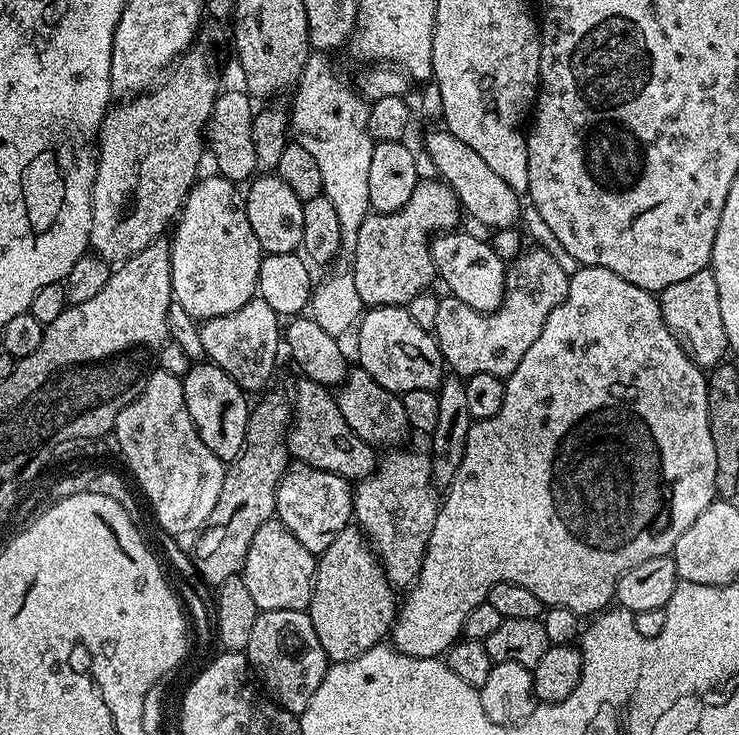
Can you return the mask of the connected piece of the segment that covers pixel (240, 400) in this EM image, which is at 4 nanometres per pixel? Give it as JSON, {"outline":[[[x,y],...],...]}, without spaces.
{"outline":[[[211,362],[193,363],[182,379],[186,406],[190,410],[190,418],[202,442],[210,446],[210,450],[219,460],[235,460],[236,455],[242,450],[248,429],[250,400],[244,389],[239,388],[217,364]]]}

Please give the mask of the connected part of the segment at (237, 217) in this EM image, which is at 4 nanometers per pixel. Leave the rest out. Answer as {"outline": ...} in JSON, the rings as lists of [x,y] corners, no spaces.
{"outline":[[[211,175],[192,185],[170,236],[172,298],[198,322],[234,314],[254,299],[262,259],[260,243],[246,218],[241,189],[222,175]]]}

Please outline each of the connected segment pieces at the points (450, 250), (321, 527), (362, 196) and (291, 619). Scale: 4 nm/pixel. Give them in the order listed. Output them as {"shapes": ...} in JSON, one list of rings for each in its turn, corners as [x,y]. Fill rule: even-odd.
{"shapes":[[[[453,230],[441,232],[432,242],[432,261],[436,267],[439,283],[448,287],[447,291],[454,298],[466,302],[479,312],[493,312],[502,306],[504,301],[504,287],[508,269],[506,262],[498,258],[487,239],[479,240],[468,232]]],[[[289,463],[276,487],[276,514],[279,520],[306,550],[319,557],[353,523],[352,494],[354,488],[343,476],[330,470],[318,470],[309,464]]],[[[312,54],[309,55],[308,64],[304,68],[304,74],[298,81],[298,89],[300,93],[296,96],[296,112],[294,108],[294,115],[290,120],[290,128],[294,133],[295,143],[302,146],[302,150],[308,151],[314,158],[314,162],[318,165],[318,170],[322,173],[322,186],[324,187],[323,195],[326,198],[330,198],[330,202],[334,202],[334,210],[338,213],[338,222],[342,225],[342,238],[344,239],[345,245],[355,245],[356,239],[358,238],[358,230],[362,226],[362,222],[372,212],[370,206],[370,154],[374,154],[374,141],[372,139],[372,131],[368,128],[368,108],[366,107],[365,101],[361,99],[359,95],[351,87],[347,88],[346,85],[340,84],[338,77],[332,73],[332,68],[328,65],[329,57],[324,54]]],[[[298,610],[260,612],[254,630],[250,630],[246,655],[251,669],[258,680],[260,675],[259,683],[267,689],[271,699],[293,714],[306,710],[330,663],[322,650],[322,642],[318,642],[318,634],[314,634],[314,622],[310,622],[307,611]]]]}

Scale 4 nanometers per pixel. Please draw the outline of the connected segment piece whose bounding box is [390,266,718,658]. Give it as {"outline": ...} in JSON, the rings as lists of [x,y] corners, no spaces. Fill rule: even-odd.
{"outline":[[[577,267],[568,277],[566,298],[550,318],[546,318],[542,334],[538,334],[534,346],[526,350],[522,362],[518,362],[518,370],[504,380],[502,410],[498,410],[494,418],[475,421],[468,431],[462,466],[458,466],[458,474],[454,474],[454,482],[443,493],[442,503],[436,510],[434,530],[428,539],[422,570],[416,583],[407,589],[405,596],[408,597],[405,600],[403,597],[399,605],[396,623],[390,633],[392,647],[414,658],[443,657],[461,639],[466,614],[470,614],[474,606],[485,603],[490,590],[498,586],[498,582],[526,586],[526,590],[533,592],[548,608],[574,610],[581,618],[605,611],[616,599],[616,587],[622,574],[634,570],[634,566],[642,566],[642,562],[650,562],[650,558],[669,555],[694,518],[698,518],[698,514],[717,499],[717,474],[718,458],[714,454],[714,438],[710,434],[708,417],[708,377],[705,369],[688,357],[666,326],[659,299],[605,268]]]}

